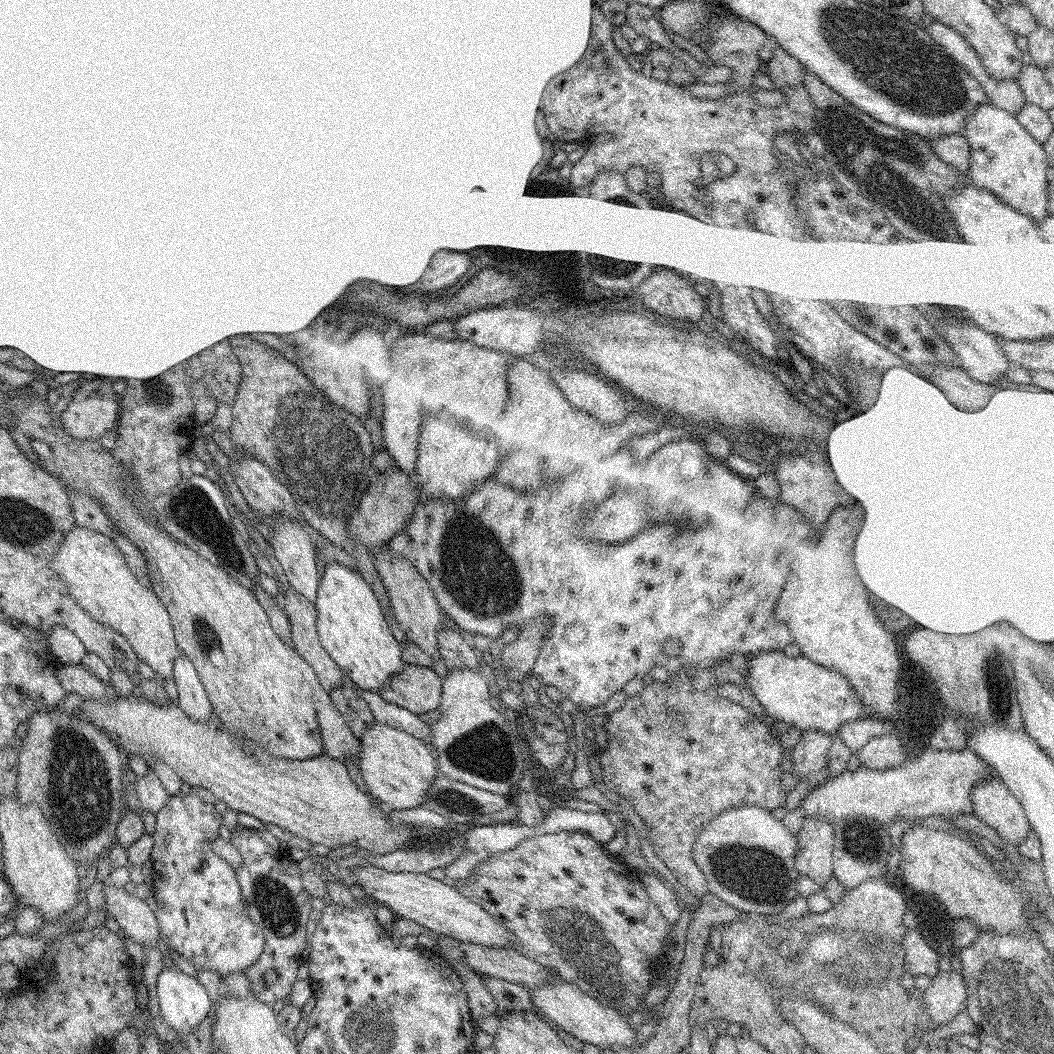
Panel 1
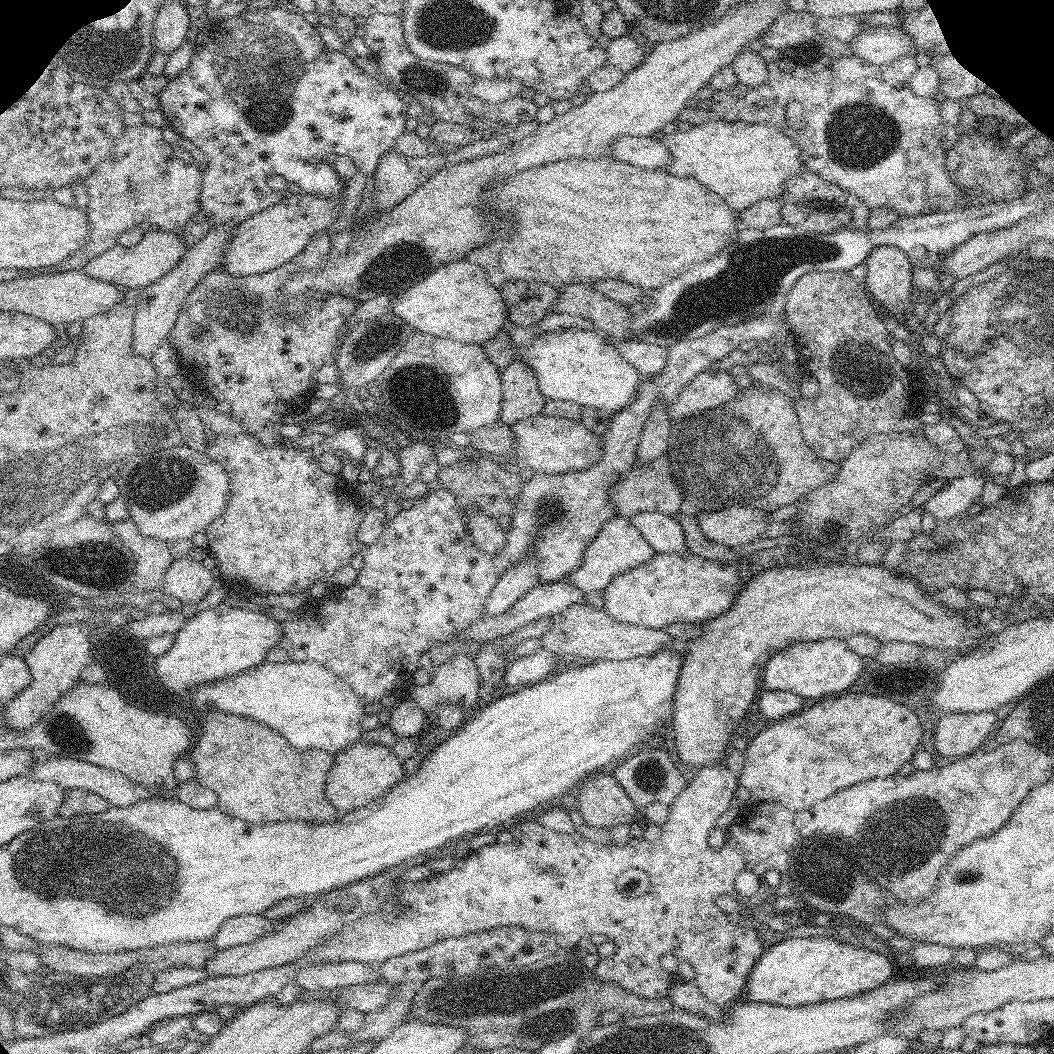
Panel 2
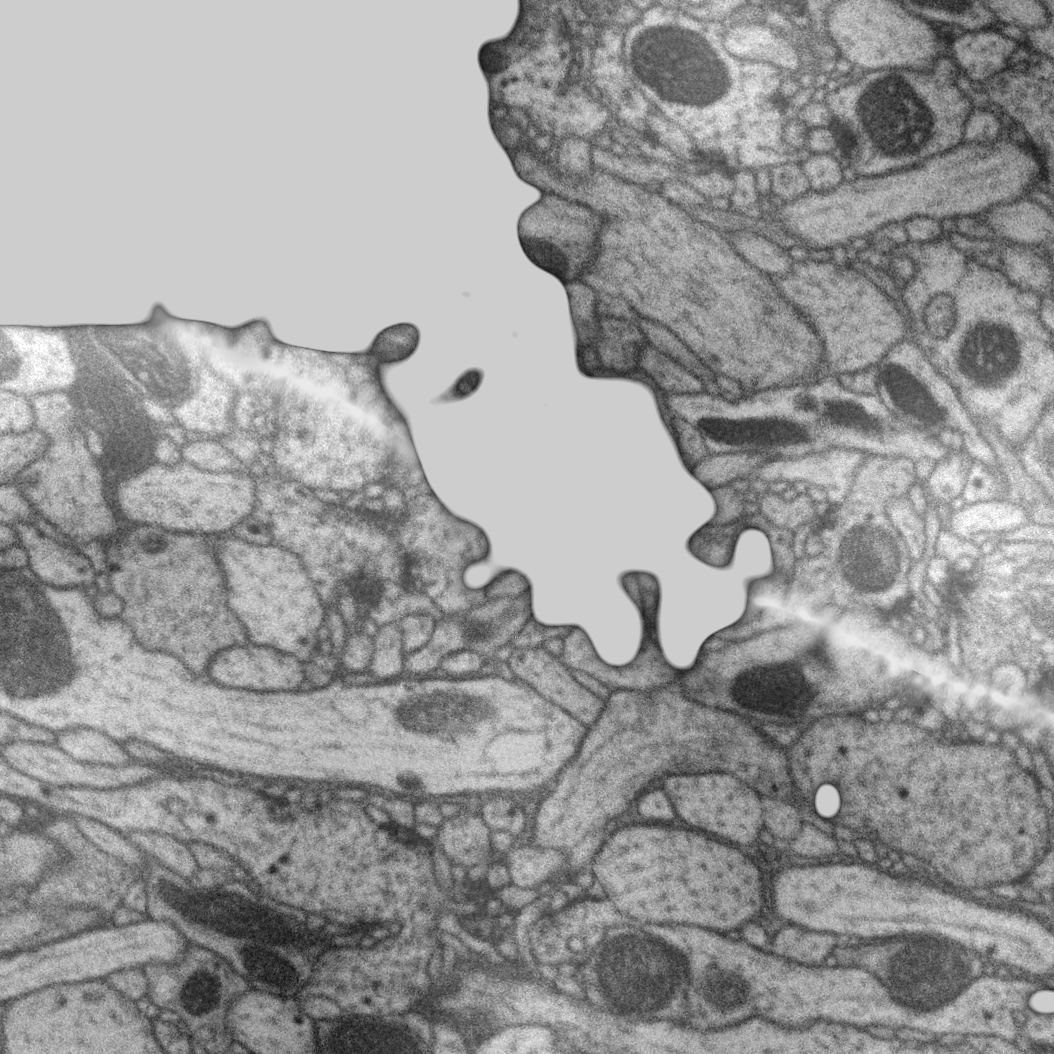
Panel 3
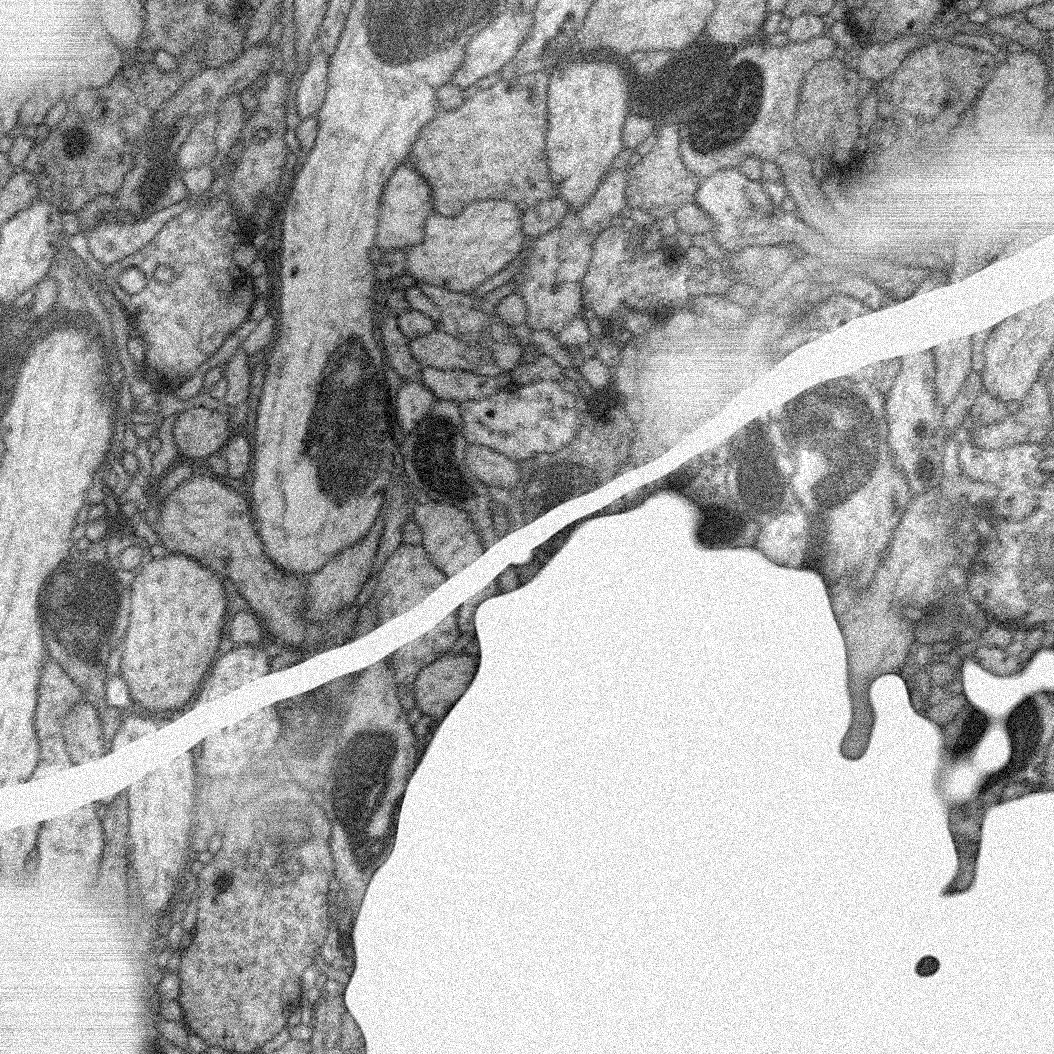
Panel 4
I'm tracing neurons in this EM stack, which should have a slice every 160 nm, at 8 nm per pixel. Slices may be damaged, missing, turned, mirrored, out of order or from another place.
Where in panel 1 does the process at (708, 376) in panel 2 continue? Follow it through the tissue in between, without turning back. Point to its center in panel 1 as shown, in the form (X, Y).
(261, 490)

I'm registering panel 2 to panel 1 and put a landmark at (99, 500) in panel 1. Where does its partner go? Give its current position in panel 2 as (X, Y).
(826, 222)

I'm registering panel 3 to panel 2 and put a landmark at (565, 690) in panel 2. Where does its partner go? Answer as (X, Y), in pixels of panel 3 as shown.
(487, 700)

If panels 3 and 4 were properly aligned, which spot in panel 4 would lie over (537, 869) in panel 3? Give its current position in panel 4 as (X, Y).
(184, 501)

